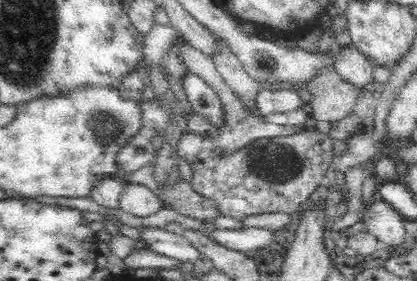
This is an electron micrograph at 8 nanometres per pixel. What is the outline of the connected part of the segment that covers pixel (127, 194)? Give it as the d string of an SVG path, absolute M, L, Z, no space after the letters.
M136 183L124 185L122 194L119 195L119 207L136 217L154 215L163 208L158 197L146 185L136 185Z

